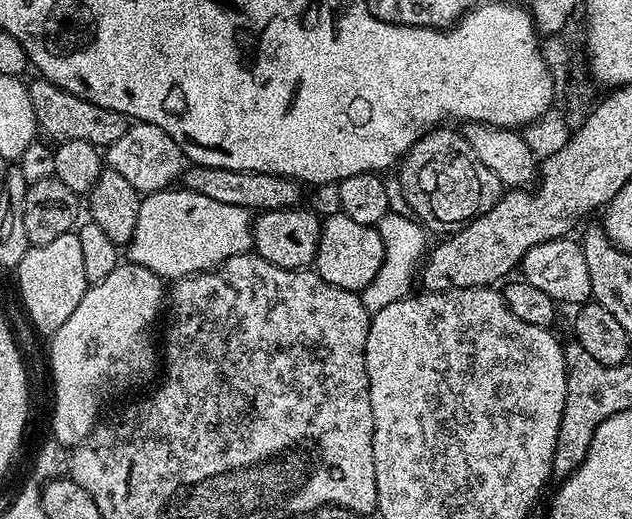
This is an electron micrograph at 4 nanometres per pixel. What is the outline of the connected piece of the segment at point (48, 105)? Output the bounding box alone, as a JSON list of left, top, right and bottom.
[26,76,128,148]

